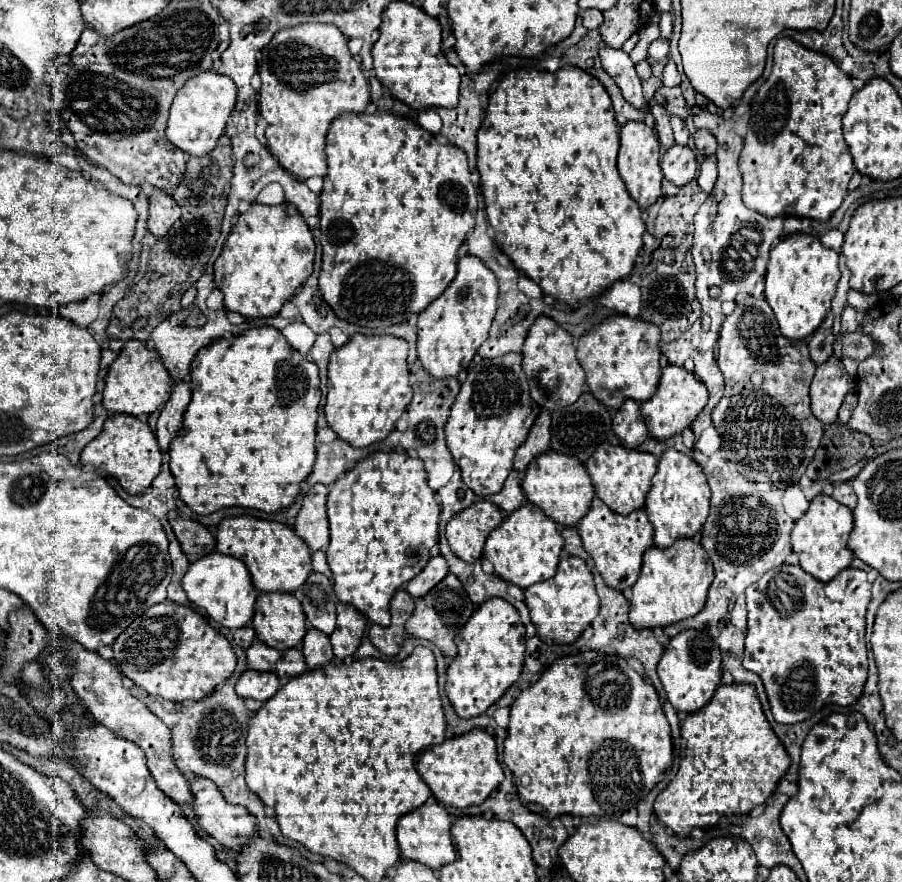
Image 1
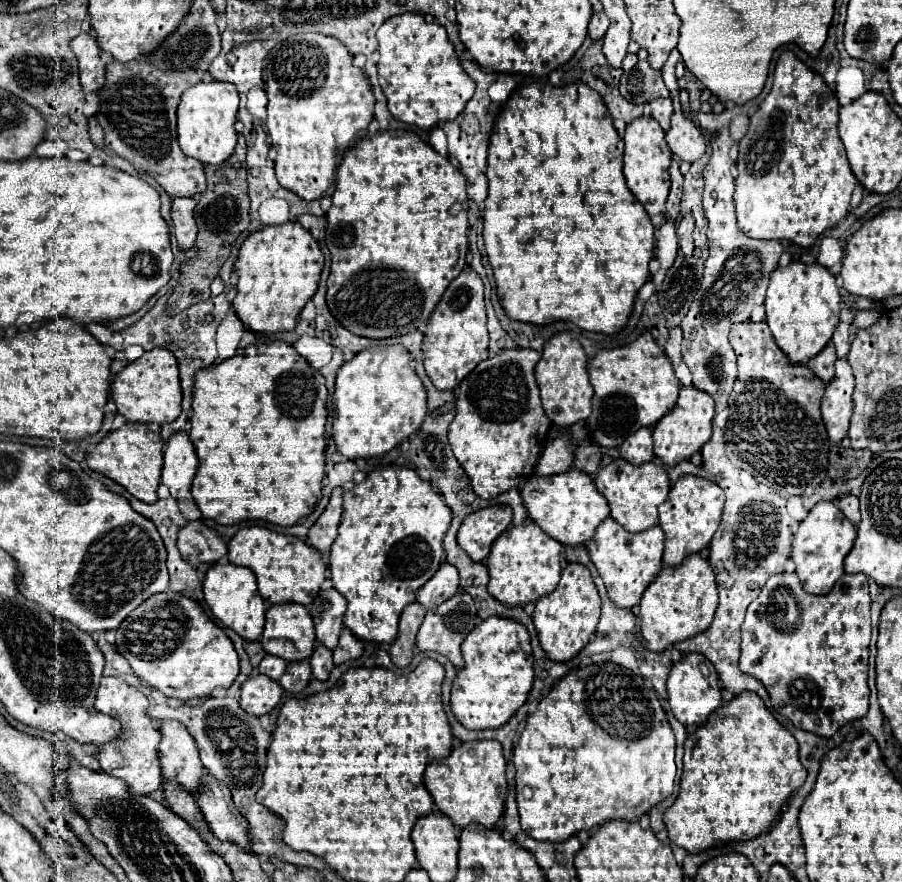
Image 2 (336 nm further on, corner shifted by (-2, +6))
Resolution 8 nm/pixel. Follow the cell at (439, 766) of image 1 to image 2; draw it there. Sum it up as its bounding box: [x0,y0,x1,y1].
[423,741,507,827]

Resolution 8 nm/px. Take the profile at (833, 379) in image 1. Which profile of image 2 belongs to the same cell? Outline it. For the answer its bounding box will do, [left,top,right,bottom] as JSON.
[821,359,853,443]

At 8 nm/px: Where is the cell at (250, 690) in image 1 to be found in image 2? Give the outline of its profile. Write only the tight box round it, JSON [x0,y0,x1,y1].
[241,675,283,715]

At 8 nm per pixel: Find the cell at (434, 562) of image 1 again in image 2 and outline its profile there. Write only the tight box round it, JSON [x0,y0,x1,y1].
[417,563,459,609]

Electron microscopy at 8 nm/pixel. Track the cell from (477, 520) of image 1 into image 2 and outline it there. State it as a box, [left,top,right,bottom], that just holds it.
[457,505,511,561]

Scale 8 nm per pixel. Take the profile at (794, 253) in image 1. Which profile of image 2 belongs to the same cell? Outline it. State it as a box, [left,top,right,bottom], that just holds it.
[765,261,841,363]

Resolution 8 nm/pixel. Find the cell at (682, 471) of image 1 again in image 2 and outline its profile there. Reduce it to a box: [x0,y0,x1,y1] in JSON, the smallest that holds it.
[659,475,725,567]

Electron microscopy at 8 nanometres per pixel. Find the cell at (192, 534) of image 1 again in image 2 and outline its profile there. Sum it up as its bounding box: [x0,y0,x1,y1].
[177,521,227,567]

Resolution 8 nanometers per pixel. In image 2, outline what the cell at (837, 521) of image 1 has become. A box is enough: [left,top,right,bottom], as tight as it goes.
[791,501,857,595]

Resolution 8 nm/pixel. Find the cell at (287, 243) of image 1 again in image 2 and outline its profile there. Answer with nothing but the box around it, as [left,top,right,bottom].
[233,221,323,333]

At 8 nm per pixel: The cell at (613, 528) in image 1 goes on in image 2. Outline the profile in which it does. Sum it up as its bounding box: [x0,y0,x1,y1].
[585,515,663,609]

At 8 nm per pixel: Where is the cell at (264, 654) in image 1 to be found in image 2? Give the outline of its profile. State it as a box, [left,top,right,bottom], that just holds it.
[257,655,287,681]

